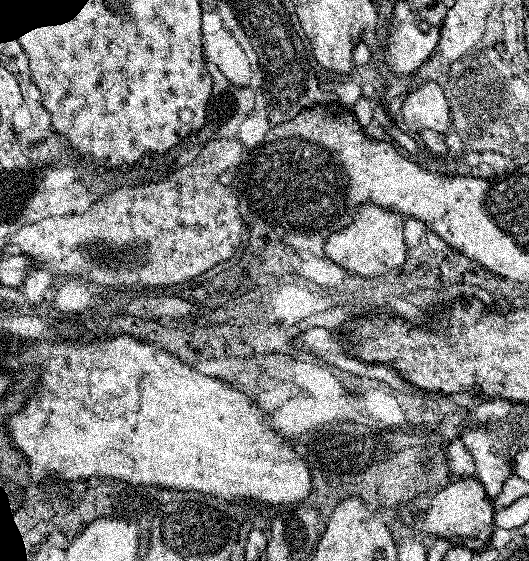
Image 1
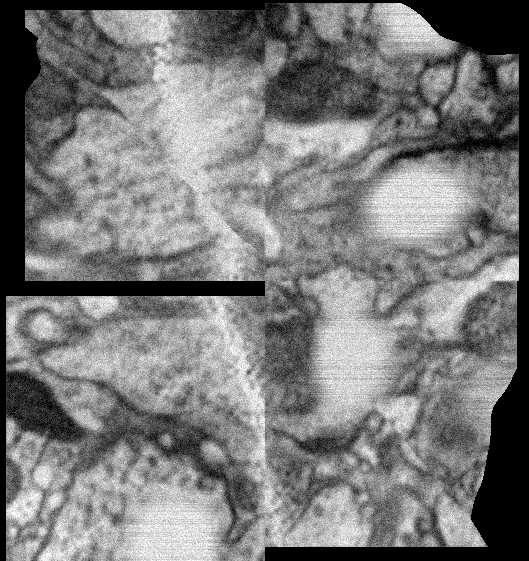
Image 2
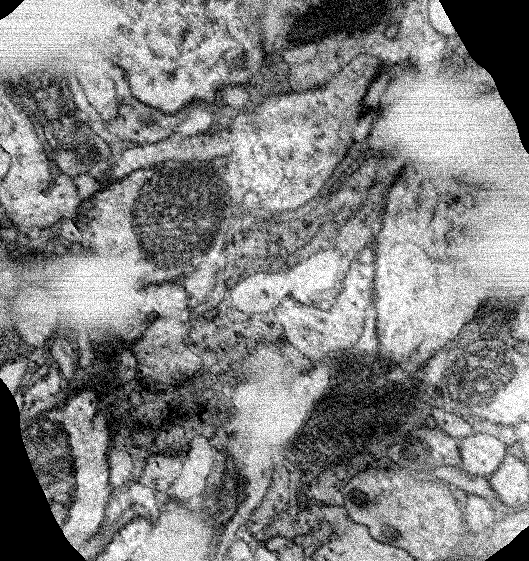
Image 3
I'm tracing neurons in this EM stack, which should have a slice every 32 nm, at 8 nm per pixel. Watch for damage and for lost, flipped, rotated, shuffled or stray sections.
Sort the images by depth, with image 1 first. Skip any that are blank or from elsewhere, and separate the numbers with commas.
1, 2, 3

